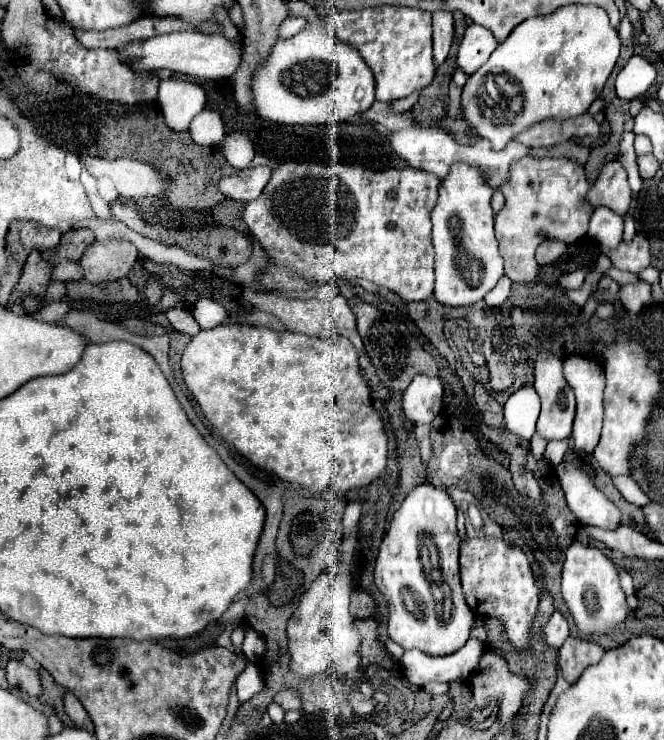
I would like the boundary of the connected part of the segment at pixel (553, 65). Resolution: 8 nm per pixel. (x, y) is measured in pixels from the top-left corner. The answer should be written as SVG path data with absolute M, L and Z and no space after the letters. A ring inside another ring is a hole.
M570 4L552 12L552 16L528 18L512 30L512 36L500 44L490 60L468 78L462 88L462 108L466 120L476 132L490 140L494 148L504 148L516 132L530 128L536 120L548 118L574 118L584 114L590 104L600 96L616 60L620 56L620 36L610 26L604 8L594 4ZM488 74L506 74L520 84L522 110L512 120L494 122L484 116L480 102Z

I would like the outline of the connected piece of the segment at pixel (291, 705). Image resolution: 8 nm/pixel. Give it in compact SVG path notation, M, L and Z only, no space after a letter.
M284 688L282 692L278 692L274 696L274 702L278 702L284 710L298 710L302 706L302 698L298 692L290 690L290 688Z

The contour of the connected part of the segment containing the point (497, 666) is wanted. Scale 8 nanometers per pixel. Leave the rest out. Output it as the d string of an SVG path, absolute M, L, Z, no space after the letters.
M490 650L480 656L480 662L470 676L470 686L478 704L486 704L490 700L500 702L498 720L502 724L514 720L514 716L522 708L522 696L530 690L530 682L508 672L506 660L492 654Z

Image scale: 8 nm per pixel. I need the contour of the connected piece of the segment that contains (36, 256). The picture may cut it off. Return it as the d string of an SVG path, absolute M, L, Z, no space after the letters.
M32 250L26 264L24 264L24 270L22 270L22 276L14 288L14 298L24 298L24 296L44 296L46 292L46 286L50 282L50 274L52 274L52 264L46 262L40 252Z

